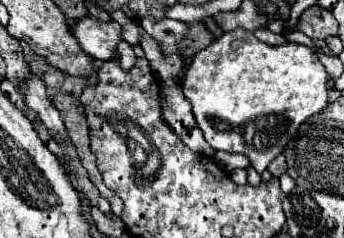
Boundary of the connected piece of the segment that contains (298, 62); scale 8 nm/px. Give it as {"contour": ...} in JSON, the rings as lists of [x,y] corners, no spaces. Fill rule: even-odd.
{"contour":[[[244,29],[230,31],[230,51],[202,51],[184,79],[184,97],[192,105],[196,125],[216,151],[240,153],[262,173],[284,151],[296,129],[328,103],[328,73],[306,45],[268,45]]]}

